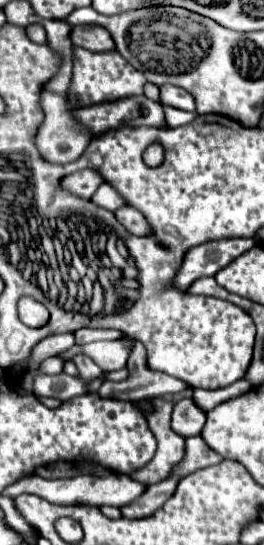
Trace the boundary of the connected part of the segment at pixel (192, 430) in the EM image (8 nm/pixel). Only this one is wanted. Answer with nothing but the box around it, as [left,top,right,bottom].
[171,400,205,438]

